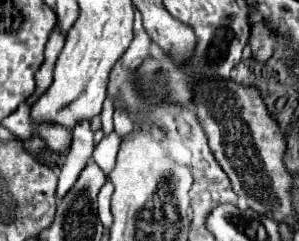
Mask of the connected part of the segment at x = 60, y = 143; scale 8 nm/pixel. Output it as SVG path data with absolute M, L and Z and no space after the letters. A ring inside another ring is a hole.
M44 124L44 128L40 128L40 136L44 136L44 140L48 140L48 148L56 148L56 152L70 146L68 132L64 132L64 128L56 128L56 124Z

